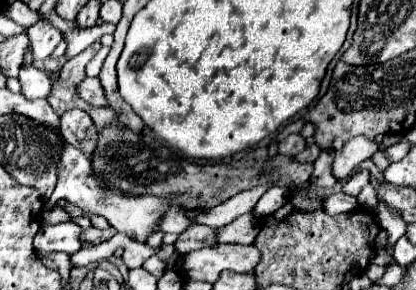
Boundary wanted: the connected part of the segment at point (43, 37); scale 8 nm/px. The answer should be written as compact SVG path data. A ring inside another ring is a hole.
M39 20L35 26L31 26L27 36L29 36L33 60L47 58L53 52L53 48L61 42L61 32L45 20Z

